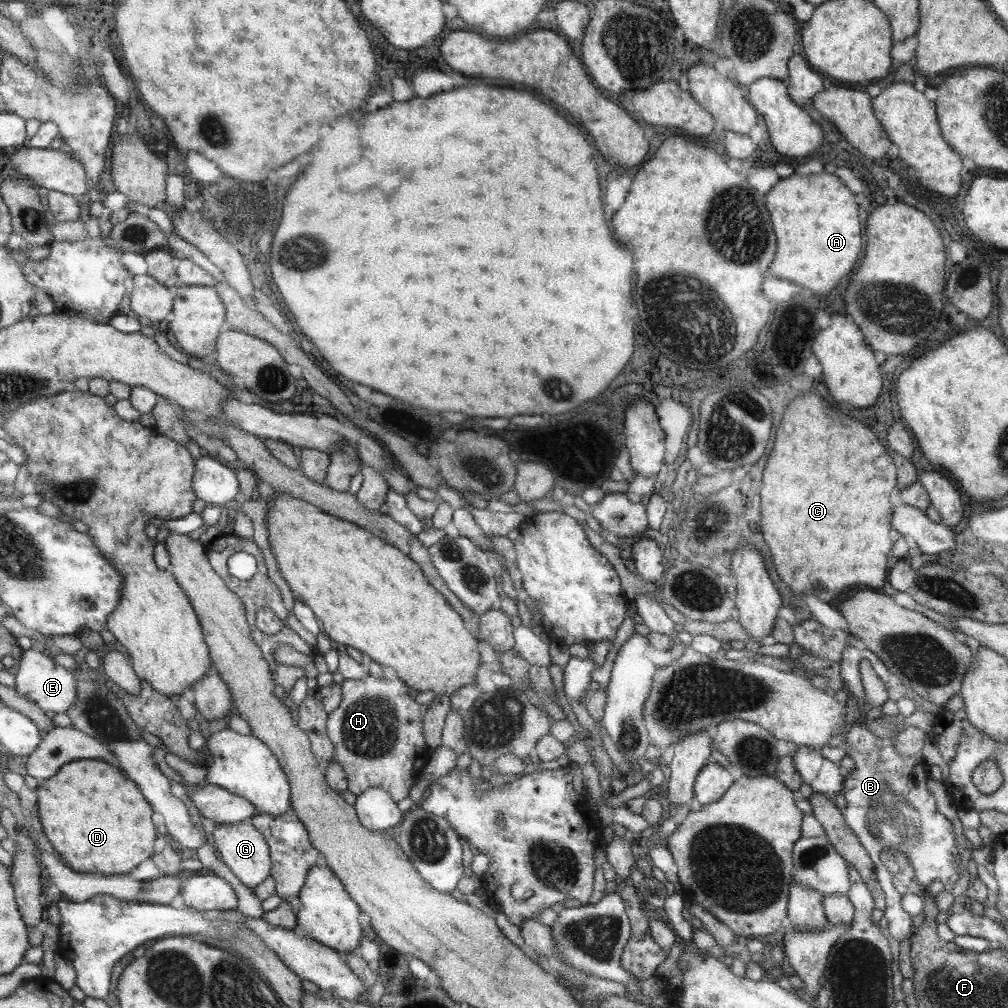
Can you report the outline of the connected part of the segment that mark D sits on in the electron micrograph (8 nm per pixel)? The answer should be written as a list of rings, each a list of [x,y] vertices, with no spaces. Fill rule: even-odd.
[[[84,759],[66,763],[58,776],[38,788],[39,808],[46,834],[54,846],[64,854],[64,860],[78,872],[100,872],[100,874],[128,874],[140,862],[148,860],[154,852],[156,828],[152,824],[152,808],[140,794],[136,784],[128,778],[120,766],[109,761]]]

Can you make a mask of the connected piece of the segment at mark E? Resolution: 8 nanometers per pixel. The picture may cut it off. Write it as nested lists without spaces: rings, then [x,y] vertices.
[[[35,646],[25,652],[20,672],[16,675],[17,688],[22,696],[39,704],[49,714],[64,714],[70,712],[78,702],[78,680],[74,671],[56,664],[49,652]]]

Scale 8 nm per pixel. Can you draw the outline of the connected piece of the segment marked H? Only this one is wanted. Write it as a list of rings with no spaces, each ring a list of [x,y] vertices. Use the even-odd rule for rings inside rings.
[[[368,675],[364,678],[344,679],[341,686],[342,704],[329,713],[327,734],[333,744],[334,759],[347,772],[347,789],[358,796],[364,790],[382,788],[388,791],[394,802],[408,798],[411,796],[416,776],[424,770],[424,766],[427,766],[426,762],[431,760],[428,744],[422,735],[423,717],[430,709],[430,704],[416,704],[408,696],[408,684],[400,678],[390,680]]]

